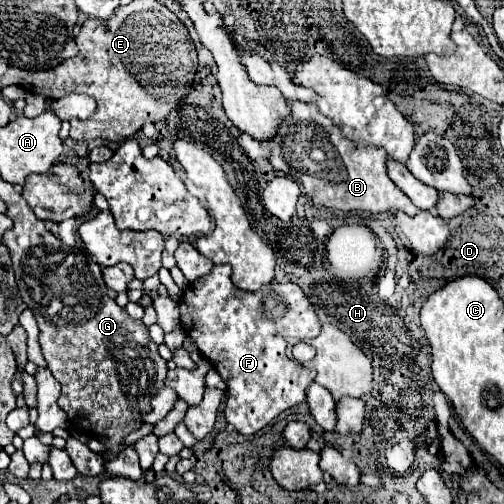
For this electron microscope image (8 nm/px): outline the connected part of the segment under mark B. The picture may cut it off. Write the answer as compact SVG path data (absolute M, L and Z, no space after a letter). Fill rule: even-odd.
M288 100L292 118L284 120L284 126L276 132L276 138L260 142L270 150L270 164L274 170L294 168L294 178L304 186L306 194L318 206L336 210L366 210L366 212L396 212L402 210L414 216L420 210L434 210L438 192L432 186L424 186L414 178L402 162L388 158L384 150L376 146L364 146L348 138L348 132L330 122L314 104ZM388 166L388 174L386 174ZM412 200L412 202L410 202Z

